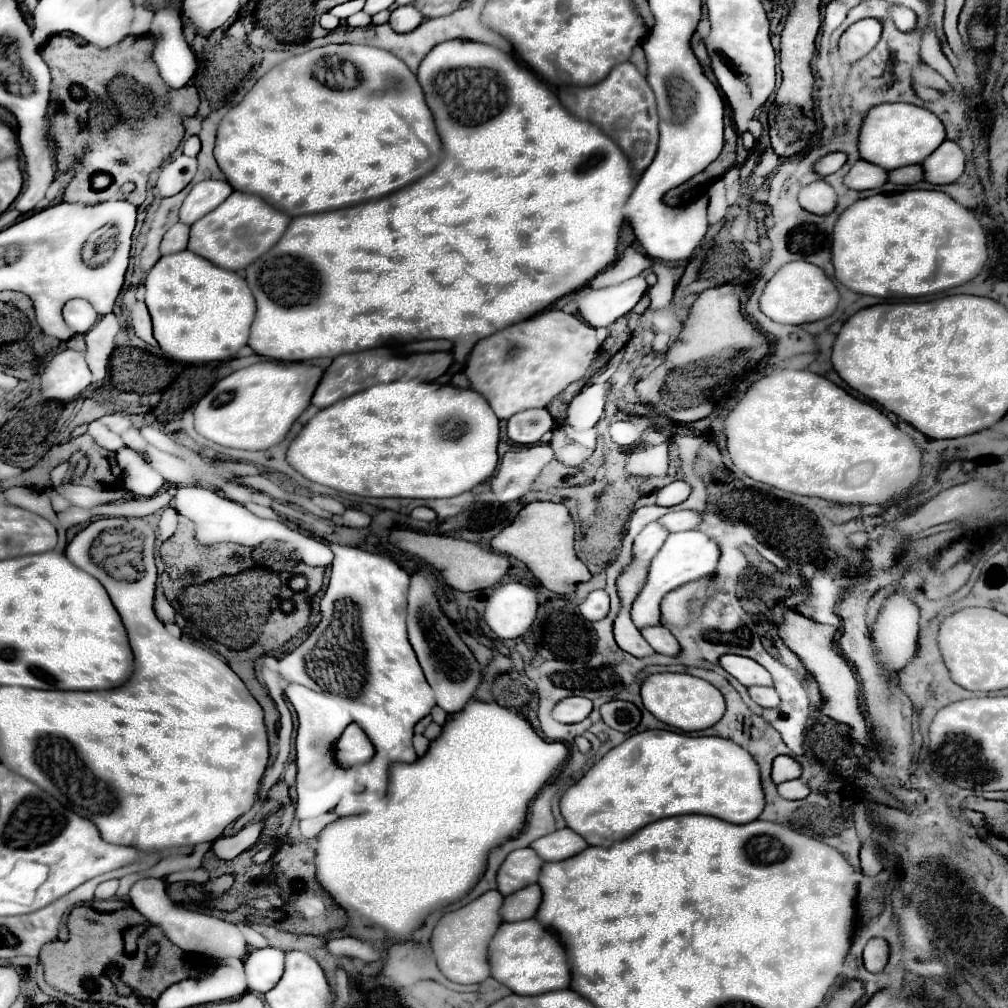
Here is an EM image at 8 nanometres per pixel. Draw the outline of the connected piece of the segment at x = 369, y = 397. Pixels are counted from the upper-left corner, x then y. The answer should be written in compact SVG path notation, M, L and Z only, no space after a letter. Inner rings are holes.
M399 379L379 383L359 391L331 407L321 409L293 439L287 449L289 465L309 481L333 487L361 497L413 497L439 499L471 491L475 485L491 479L497 467L499 419L481 393L453 385L423 383L417 379ZM449 425L459 425L457 437L449 435Z

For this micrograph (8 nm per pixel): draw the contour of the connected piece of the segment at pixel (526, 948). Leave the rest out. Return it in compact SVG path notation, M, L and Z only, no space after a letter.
M537 919L503 923L489 945L489 963L491 977L517 995L537 995L567 989L571 985L571 971L563 943Z

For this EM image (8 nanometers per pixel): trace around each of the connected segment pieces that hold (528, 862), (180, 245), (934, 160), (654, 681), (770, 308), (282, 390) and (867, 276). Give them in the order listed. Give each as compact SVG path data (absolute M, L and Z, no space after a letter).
M531 847L515 849L503 861L503 879L501 869L497 873L497 889L501 891L501 895L509 895L517 889L523 889L525 885L533 885L541 875L541 867L543 861Z
M175 223L161 241L161 255L171 255L177 251L183 251L189 241L189 225Z
M943 141L937 151L933 151L923 161L925 179L933 185L955 183L965 169L965 153L955 141Z
M657 673L649 675L641 685L641 697L645 709L649 709L659 721L677 727L681 731L703 731L713 727L725 715L725 699L717 687L709 681L693 677L689 673Z
M791 261L789 265L783 265L773 279L767 283L763 295L761 295L761 311L771 317L773 321L779 319L825 319L833 315L839 303L839 291L833 285L833 281L821 271L817 265L809 265L805 261Z
M255 363L249 367L243 367L229 377L221 379L195 407L195 429L205 439L219 443L223 447L233 449L247 449L247 451L261 451L269 449L273 445L279 445L285 435L289 433L291 425L297 421L297 417L307 409L311 403L311 397L315 393L315 387L323 375L321 367L315 365L277 365L277 363Z
M909 189L893 195L873 195L855 201L837 219L833 233L835 277L851 291L881 299L907 299L947 292L979 275L987 261L987 237L979 219L947 193Z

